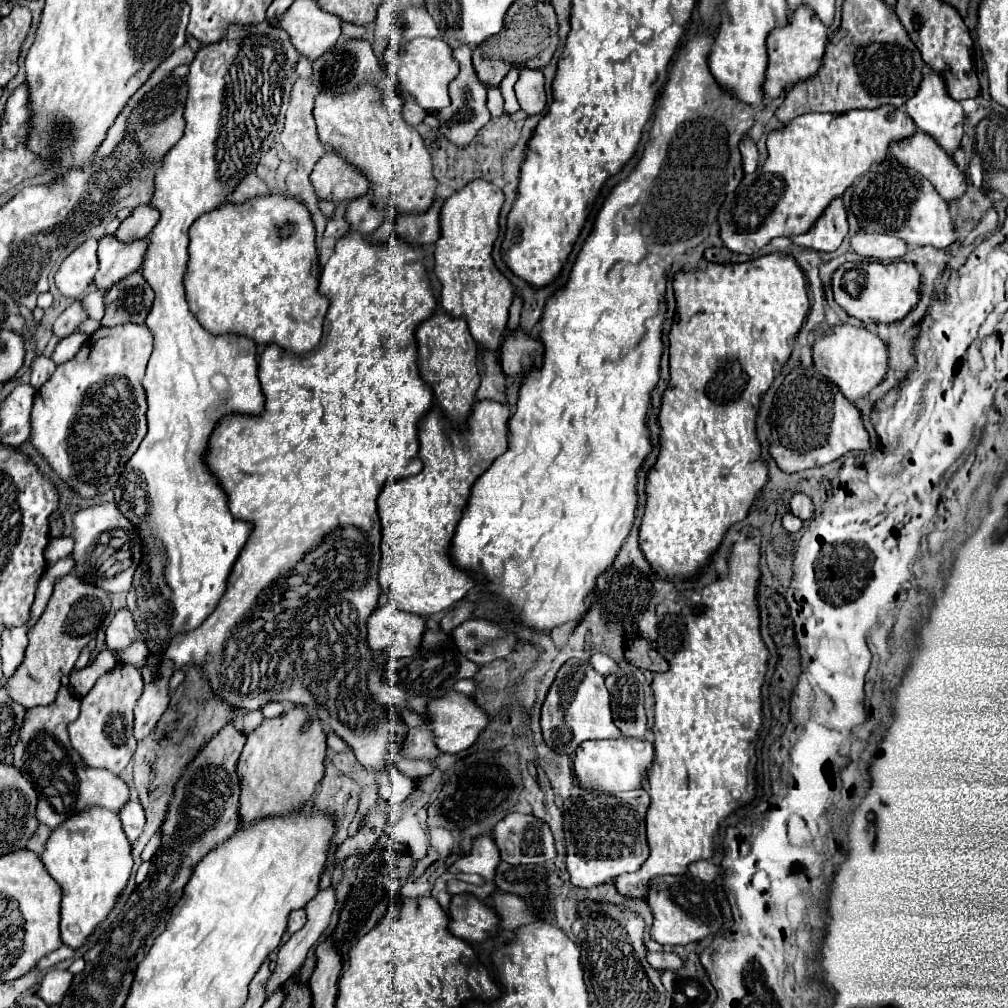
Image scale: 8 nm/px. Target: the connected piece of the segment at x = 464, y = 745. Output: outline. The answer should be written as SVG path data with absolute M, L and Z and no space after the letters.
M454 690L448 692L444 698L432 700L428 704L428 720L430 720L428 726L432 726L434 730L434 740L436 740L438 750L450 752L450 754L468 750L478 740L478 736L488 728L488 722L490 722L482 706L478 706L470 696L454 692Z

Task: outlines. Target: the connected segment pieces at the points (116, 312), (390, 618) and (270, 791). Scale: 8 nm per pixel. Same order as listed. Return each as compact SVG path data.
M138 270L106 290L104 302L106 314L102 318L102 326L118 326L126 322L144 324L154 302L154 292Z
M382 606L368 618L368 646L373 651L388 651L388 658L416 658L426 622L420 616L404 614L396 606Z
M292 706L276 718L264 720L254 732L248 734L248 742L238 760L238 776L240 776L240 818L244 822L252 822L262 816L286 814L290 810L302 808L310 802L316 792L322 776L324 776L324 760L326 760L326 732L318 718L312 718L306 708Z

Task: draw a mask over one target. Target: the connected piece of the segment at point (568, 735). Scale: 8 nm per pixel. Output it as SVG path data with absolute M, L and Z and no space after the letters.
M568 660L556 674L546 700L542 704L542 734L546 744L566 756L574 756L576 748L594 738L620 738L620 730L614 726L610 712L610 694L604 686L604 678L588 664L580 660Z

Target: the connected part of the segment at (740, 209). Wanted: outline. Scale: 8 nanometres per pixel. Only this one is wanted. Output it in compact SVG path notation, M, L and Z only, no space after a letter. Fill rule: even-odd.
M880 106L876 110L850 110L844 114L804 114L792 120L782 130L768 136L768 160L764 162L760 176L752 182L740 182L738 190L728 196L718 212L720 238L736 254L754 254L764 248L772 238L796 236L808 230L816 218L828 208L828 204L842 196L856 178L864 176L872 164L884 162L892 142L910 138L916 132L912 118L902 108Z

